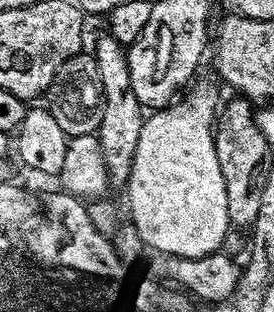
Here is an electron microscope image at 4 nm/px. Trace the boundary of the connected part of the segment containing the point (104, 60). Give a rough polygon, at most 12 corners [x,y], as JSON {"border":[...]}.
{"border":[[102,34],[91,55],[105,87],[95,133],[114,185],[132,172],[143,109],[126,45]]}

